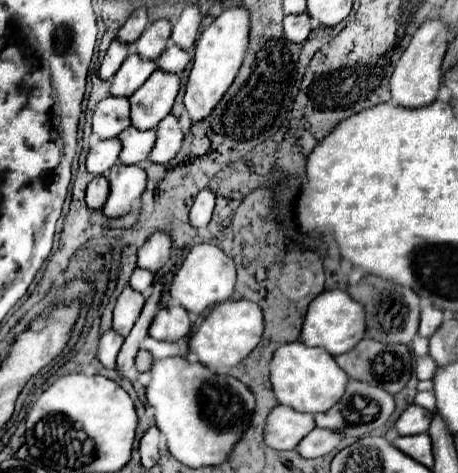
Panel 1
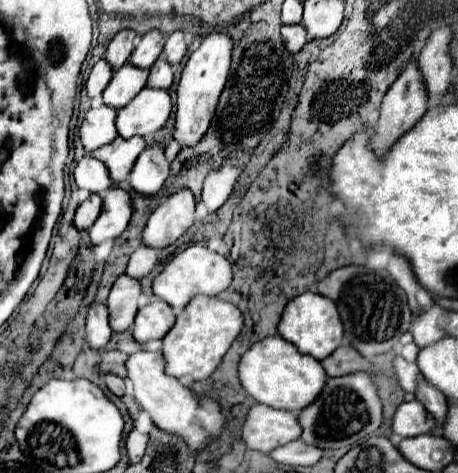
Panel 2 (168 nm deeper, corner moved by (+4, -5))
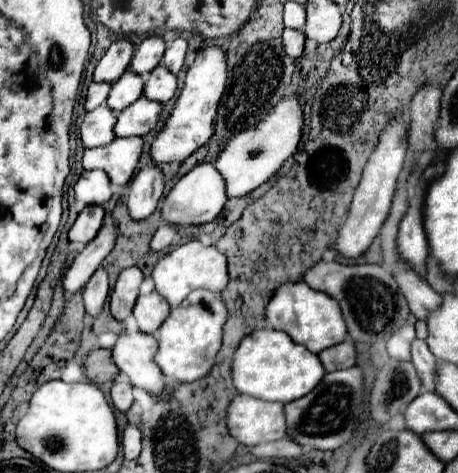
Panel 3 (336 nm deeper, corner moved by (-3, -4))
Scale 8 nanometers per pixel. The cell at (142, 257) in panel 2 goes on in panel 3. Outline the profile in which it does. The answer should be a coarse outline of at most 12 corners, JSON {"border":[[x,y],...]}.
{"border":[[164,222],[150,244],[150,250],[166,250],[178,236],[180,226]]}

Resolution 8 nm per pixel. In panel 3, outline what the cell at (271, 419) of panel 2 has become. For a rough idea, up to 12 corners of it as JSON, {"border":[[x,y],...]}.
{"border":[[238,394],[228,432],[244,446],[286,436],[284,404]]}

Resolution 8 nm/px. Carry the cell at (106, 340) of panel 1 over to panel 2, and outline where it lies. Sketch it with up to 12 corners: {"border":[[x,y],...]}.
{"border":[[93,303],[87,317],[87,343],[101,351],[111,341],[107,307]]}

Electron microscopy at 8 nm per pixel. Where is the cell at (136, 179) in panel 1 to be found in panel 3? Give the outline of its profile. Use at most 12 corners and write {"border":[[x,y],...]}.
{"border":[[114,228],[98,236],[66,270],[62,288],[74,296],[94,270],[112,252]]}

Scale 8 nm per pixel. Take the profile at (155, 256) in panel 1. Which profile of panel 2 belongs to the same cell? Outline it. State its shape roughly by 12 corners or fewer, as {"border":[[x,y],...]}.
{"border":[[189,189],[149,217],[143,245],[163,251],[195,221]]}

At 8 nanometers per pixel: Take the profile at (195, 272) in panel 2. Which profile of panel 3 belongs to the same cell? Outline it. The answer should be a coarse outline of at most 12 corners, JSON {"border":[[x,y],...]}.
{"border":[[190,240],[152,270],[172,308],[196,288],[222,292],[226,256]]}

